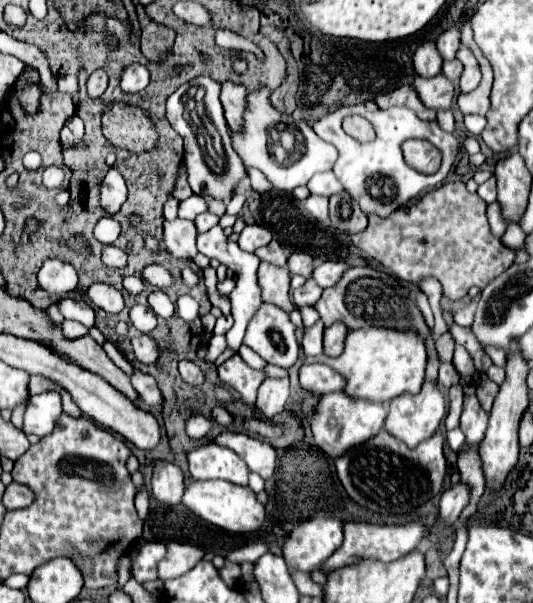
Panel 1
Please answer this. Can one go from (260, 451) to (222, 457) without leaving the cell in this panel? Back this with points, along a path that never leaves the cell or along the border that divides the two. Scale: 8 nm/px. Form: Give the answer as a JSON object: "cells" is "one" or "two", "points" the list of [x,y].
{"cells":"two","points":[[214,443],[220,444],[221,446],[231,448],[231,450],[234,450],[247,463],[250,472]]}

